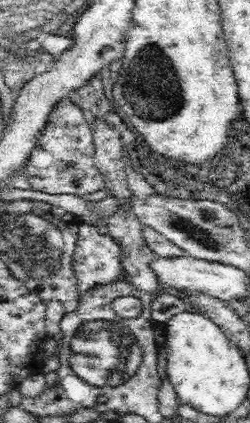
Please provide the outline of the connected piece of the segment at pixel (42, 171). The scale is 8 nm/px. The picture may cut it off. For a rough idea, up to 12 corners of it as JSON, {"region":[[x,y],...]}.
{"region":[[56,104],[29,158],[32,190],[104,189],[91,124]]}

